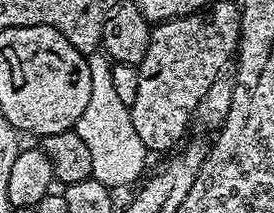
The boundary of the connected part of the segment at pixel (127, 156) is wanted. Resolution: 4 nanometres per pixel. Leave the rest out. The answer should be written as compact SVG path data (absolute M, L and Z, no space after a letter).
M101 52L89 54L90 74L92 75L92 95L88 95L88 107L84 107L84 115L80 115L76 132L84 143L88 143L88 152L92 154L93 180L117 191L121 185L130 185L142 173L146 165L148 150L136 135L136 127L132 127L132 119L128 106L120 101L112 81L112 62Z

